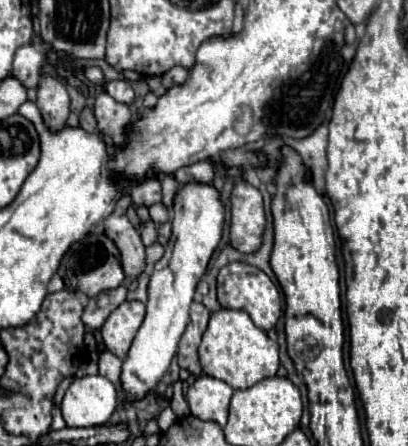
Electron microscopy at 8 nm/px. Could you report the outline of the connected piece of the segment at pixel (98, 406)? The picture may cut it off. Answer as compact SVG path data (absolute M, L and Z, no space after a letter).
M101 374L77 378L65 392L61 412L67 426L91 428L111 420L117 408L117 390Z

